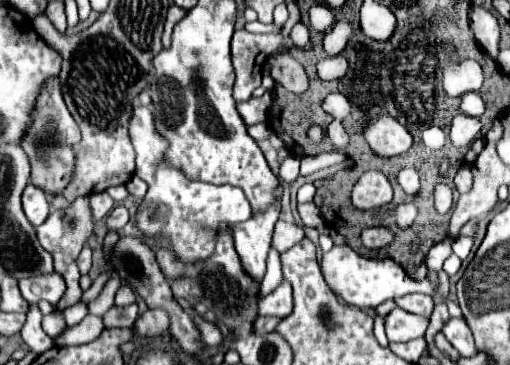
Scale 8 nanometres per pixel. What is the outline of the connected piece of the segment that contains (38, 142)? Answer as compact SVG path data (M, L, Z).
M51 78L43 84L41 96L39 96L31 116L33 116L33 126L27 130L27 136L21 142L23 150L27 152L27 156L31 160L31 182L35 186L43 188L47 194L57 194L71 180L71 174L75 168L75 154L73 154L71 146L81 140L79 126L75 124L73 116L69 114L65 102L63 102L59 78Z

